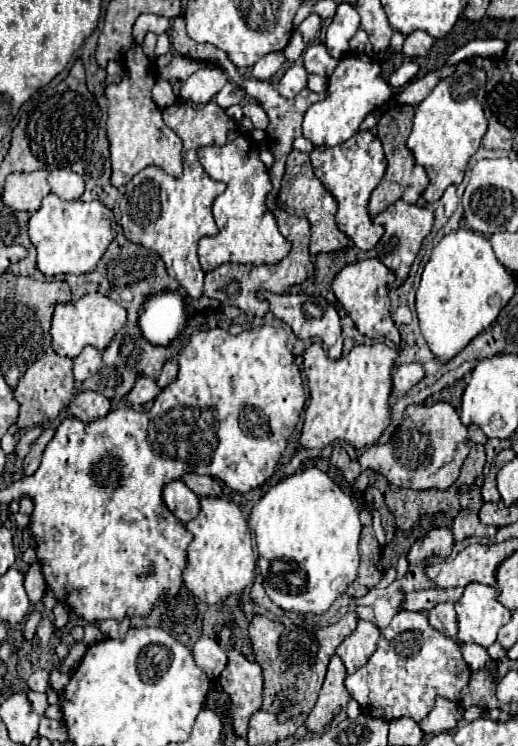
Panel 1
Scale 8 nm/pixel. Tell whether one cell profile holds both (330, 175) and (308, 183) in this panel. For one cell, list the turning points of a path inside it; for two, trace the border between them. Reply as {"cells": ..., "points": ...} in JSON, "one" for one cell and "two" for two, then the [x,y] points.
{"cells":"two","points":[[310,154],[315,175],[337,200],[338,209],[335,221],[339,229],[349,237],[351,245]]}

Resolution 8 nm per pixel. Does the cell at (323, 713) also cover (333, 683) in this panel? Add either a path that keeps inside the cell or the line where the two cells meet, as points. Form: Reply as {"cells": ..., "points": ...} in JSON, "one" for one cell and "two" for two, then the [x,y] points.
{"cells":"one","points":[[336,699]]}

